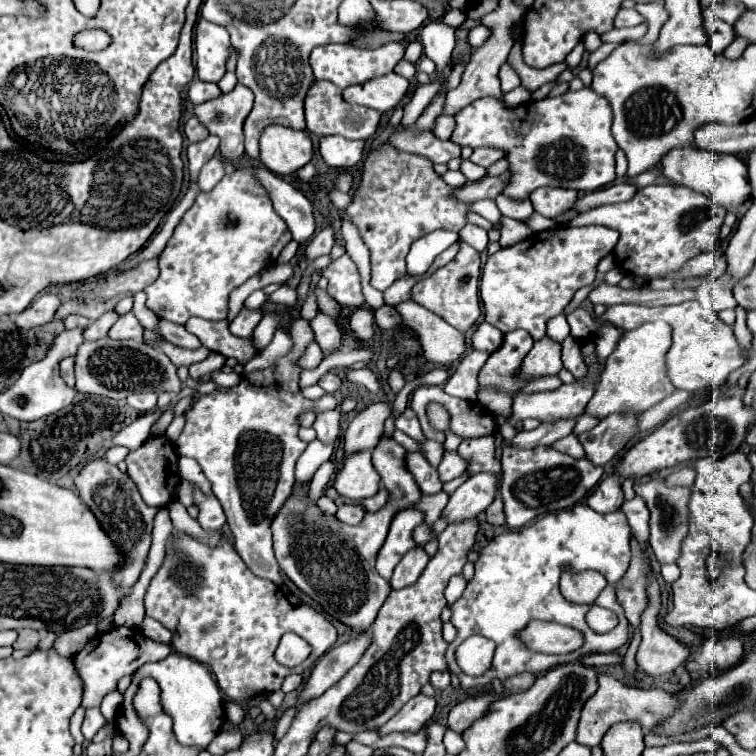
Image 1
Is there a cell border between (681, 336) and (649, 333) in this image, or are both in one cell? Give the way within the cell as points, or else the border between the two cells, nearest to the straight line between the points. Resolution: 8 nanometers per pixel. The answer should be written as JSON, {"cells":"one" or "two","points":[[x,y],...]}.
{"cells":"two","points":[[624,332],[635,330],[653,321],[664,321],[672,327],[672,345],[665,355],[665,367],[670,382],[677,389]]}

